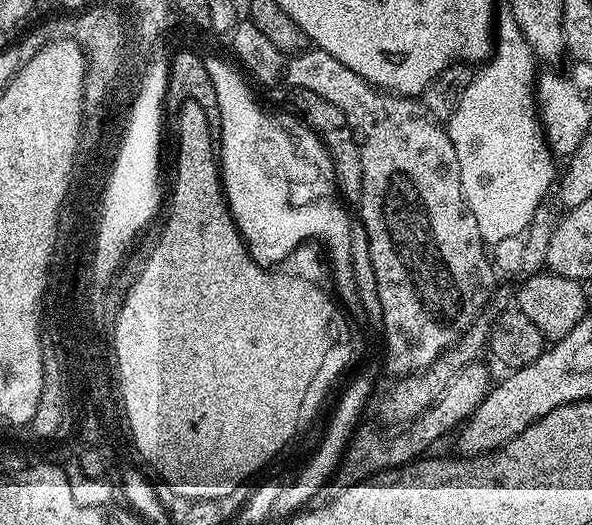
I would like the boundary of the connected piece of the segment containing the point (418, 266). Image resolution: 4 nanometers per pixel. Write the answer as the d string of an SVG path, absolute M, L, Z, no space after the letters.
M249 19L239 20L232 30L233 37L234 53L242 60L241 68L251 78L254 76L266 85L312 91L344 111L360 151L360 163L364 167L360 222L367 231L372 268L376 273L376 288L383 311L381 332L386 335L384 369L386 373L394 373L395 378L421 373L437 357L453 349L462 340L462 334L489 303L496 278L496 270L480 235L480 227L476 227L476 215L472 215L467 207L464 191L460 187L460 159L456 159L456 147L449 132L427 113L421 100L402 97L399 93L368 83L360 74L352 71L352 67L328 55L328 51L310 47L297 53L281 53L268 39L268 35L264 35L264 31L260 31L260 27L256 27Z

